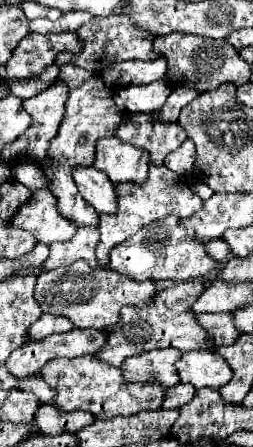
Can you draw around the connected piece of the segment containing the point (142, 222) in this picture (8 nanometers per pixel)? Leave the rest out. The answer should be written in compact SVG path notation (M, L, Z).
M150 165L150 175L144 183L118 183L116 185L116 197L118 197L118 213L116 215L102 215L100 219L100 243L96 247L98 265L104 267L108 263L108 253L112 247L126 241L130 235L134 235L140 229L146 229L150 223L160 221L162 217L176 215L178 219L186 219L192 213L196 213L202 207L202 199L192 193L188 187L188 181L176 173L172 173L164 165Z

